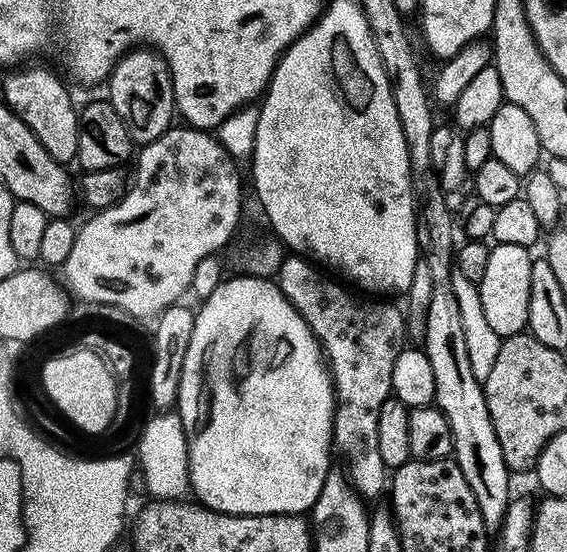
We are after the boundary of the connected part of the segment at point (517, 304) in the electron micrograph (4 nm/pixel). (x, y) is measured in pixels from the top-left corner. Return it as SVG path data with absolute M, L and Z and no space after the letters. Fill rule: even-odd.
M517 243L492 244L489 248L489 263L485 263L485 275L477 282L481 321L490 332L501 339L512 337L527 329L529 319L529 271L533 253L531 249L517 247Z

